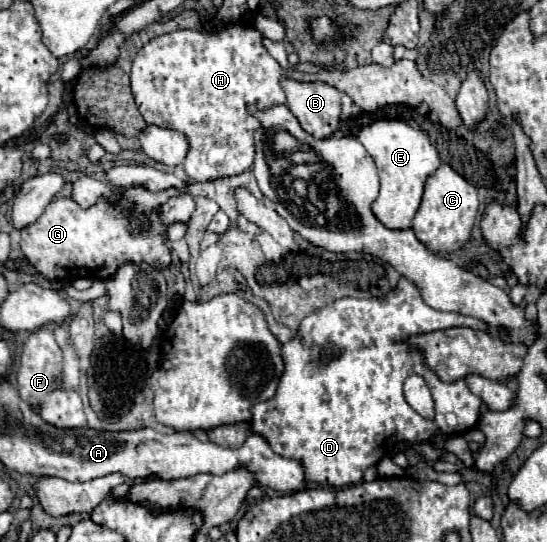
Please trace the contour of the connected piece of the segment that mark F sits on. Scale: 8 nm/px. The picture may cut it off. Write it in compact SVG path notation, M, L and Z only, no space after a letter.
M39 329L29 335L23 347L23 357L21 357L21 367L17 371L17 381L19 381L19 395L35 405L39 403L39 415L45 423L51 423L59 429L77 429L85 425L85 415L83 415L83 403L79 397L79 391L63 391L61 381L63 381L63 355L61 349L55 341L55 335L51 329Z

